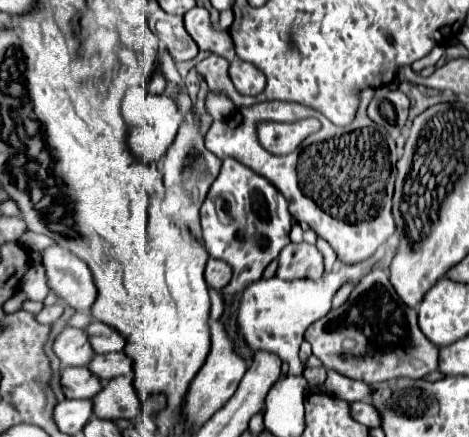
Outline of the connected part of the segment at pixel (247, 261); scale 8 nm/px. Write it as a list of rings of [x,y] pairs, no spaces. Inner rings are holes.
[[[230,158],[224,160],[218,178],[210,186],[210,192],[200,208],[200,220],[202,240],[206,248],[234,248],[234,280],[230,280],[230,284],[220,290],[228,306],[220,316],[220,324],[224,324],[224,330],[228,332],[228,336],[232,336],[236,352],[240,352],[240,356],[244,356],[250,364],[252,350],[248,348],[248,344],[244,344],[244,340],[240,340],[240,328],[236,328],[236,316],[232,314],[236,310],[230,306],[236,304],[236,296],[240,294],[240,290],[252,284],[252,280],[260,280],[268,262],[272,262],[290,242],[288,230],[292,226],[292,216],[288,212],[284,196],[264,176]]]

